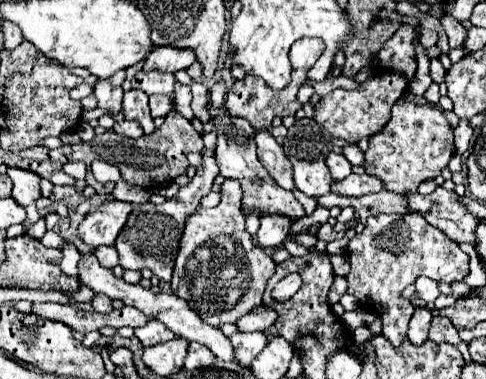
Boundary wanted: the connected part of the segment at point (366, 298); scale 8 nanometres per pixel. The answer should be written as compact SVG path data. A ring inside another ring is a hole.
M405 213L405 215L375 215L367 219L367 225L363 231L359 231L347 245L347 259L351 263L351 271L347 275L349 281L349 289L347 293L351 293L353 297L357 297L359 303L371 303L377 305L377 313L383 319L383 335L395 345L399 347L401 341L407 335L407 323L413 315L413 305L409 305L407 299L401 297L401 291L409 285L415 283L415 279L419 275L427 275L433 281L445 281L445 283L453 283L453 281L461 281L467 273L469 273L469 255L463 253L459 249L459 245L455 245L455 241L451 241L441 229L435 229L433 225L427 225L425 217L421 213ZM379 245L401 245L399 251L389 251L383 249Z

